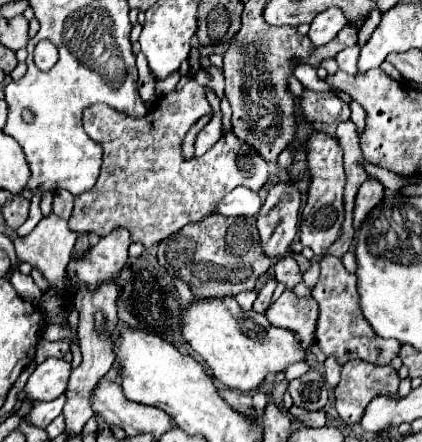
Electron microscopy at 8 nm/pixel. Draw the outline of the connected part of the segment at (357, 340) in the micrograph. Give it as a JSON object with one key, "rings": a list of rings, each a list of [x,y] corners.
{"rings":[[[323,256],[321,262],[321,276],[311,290],[311,296],[315,298],[319,306],[319,318],[317,318],[317,330],[315,330],[315,340],[319,348],[325,352],[325,356],[335,354],[339,364],[345,364],[347,360],[361,358],[371,364],[389,364],[397,354],[401,344],[397,340],[383,340],[371,332],[371,326],[367,320],[363,320],[363,312],[359,312],[359,290],[357,290],[357,280],[355,274],[347,272],[341,258],[337,256]]]}

